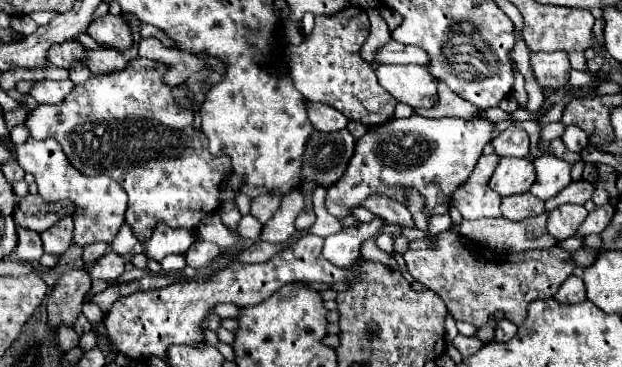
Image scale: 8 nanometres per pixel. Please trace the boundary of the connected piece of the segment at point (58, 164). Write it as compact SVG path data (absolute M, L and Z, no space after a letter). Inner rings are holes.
M52 138L43 141L28 139L16 147L18 163L26 173L32 173L38 185L38 195L48 201L56 203L62 199L70 199L74 203L74 243L80 247L86 247L90 243L112 243L116 237L118 229L124 223L124 213L126 213L126 191L116 183L114 179L108 177L86 177L80 175L80 171L68 161L66 155L60 149L60 145ZM104 207L112 207L104 209Z

